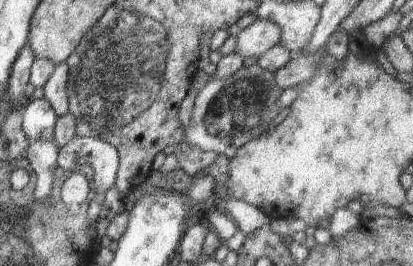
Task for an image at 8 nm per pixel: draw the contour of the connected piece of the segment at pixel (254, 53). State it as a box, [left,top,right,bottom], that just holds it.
[235,18,280,60]

